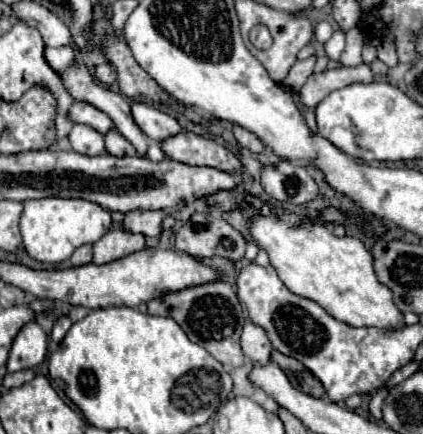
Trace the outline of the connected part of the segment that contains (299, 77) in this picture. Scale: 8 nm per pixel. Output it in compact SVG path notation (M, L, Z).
M308 57L308 59L304 59L304 61L294 63L292 69L288 71L286 79L282 81L282 83L286 83L284 89L290 91L290 93L298 93L300 87L302 87L302 83L306 83L306 79L312 75L314 61L316 61L316 57Z

